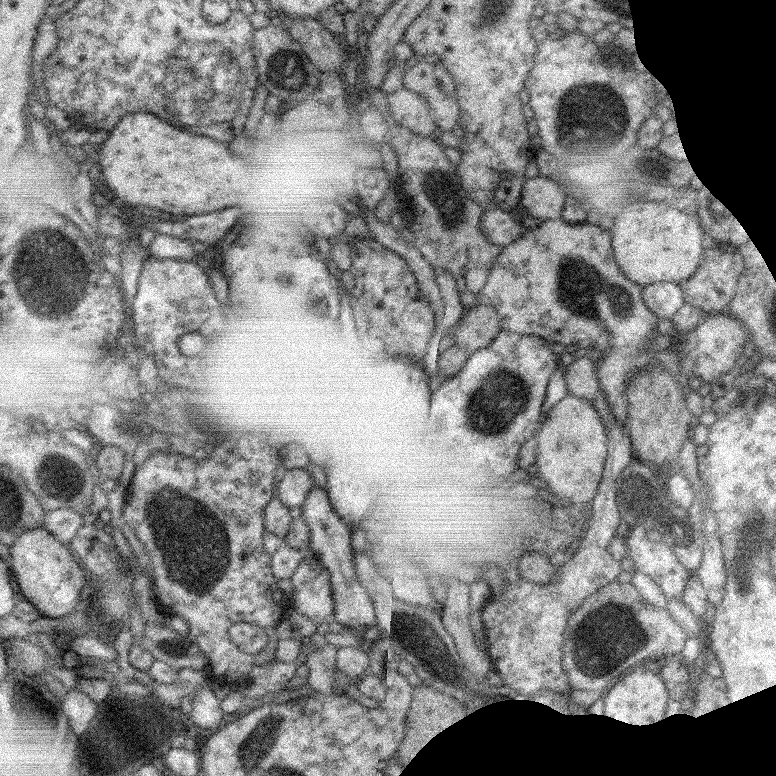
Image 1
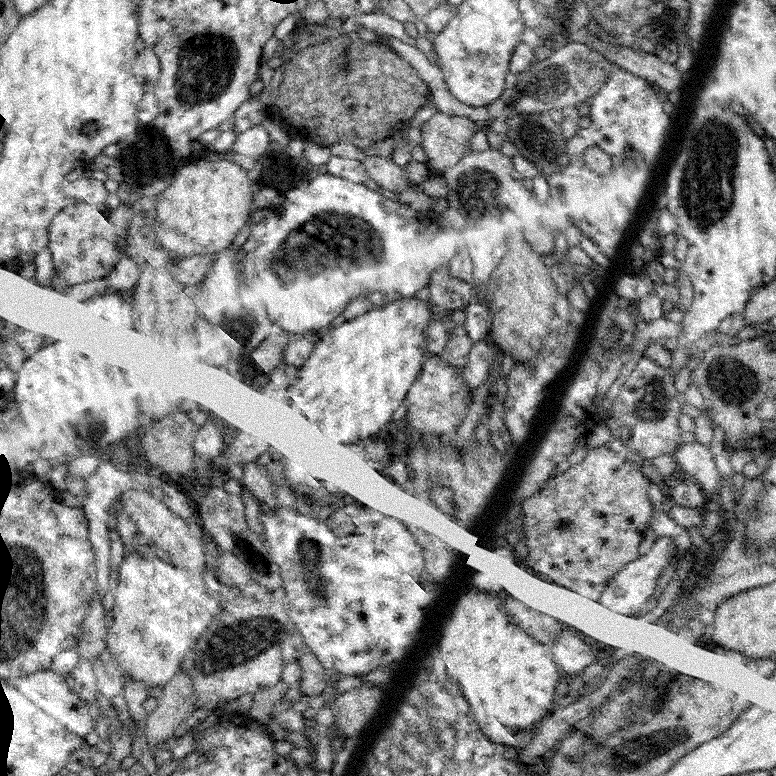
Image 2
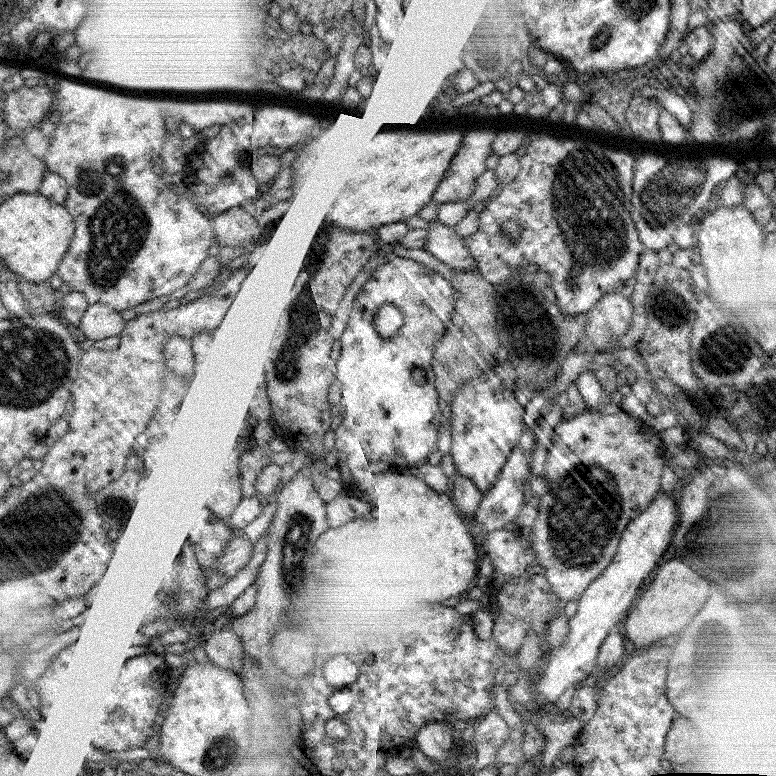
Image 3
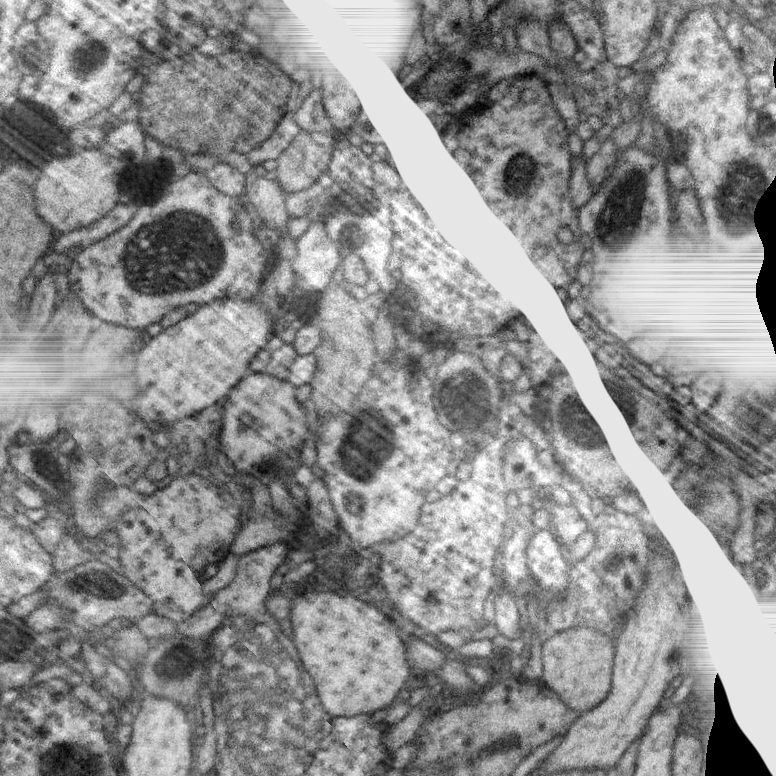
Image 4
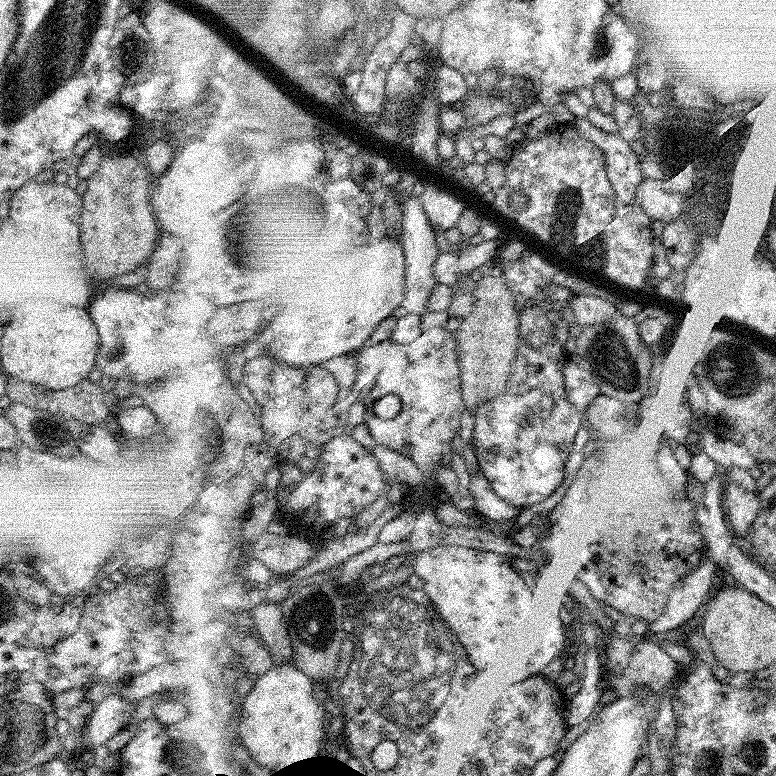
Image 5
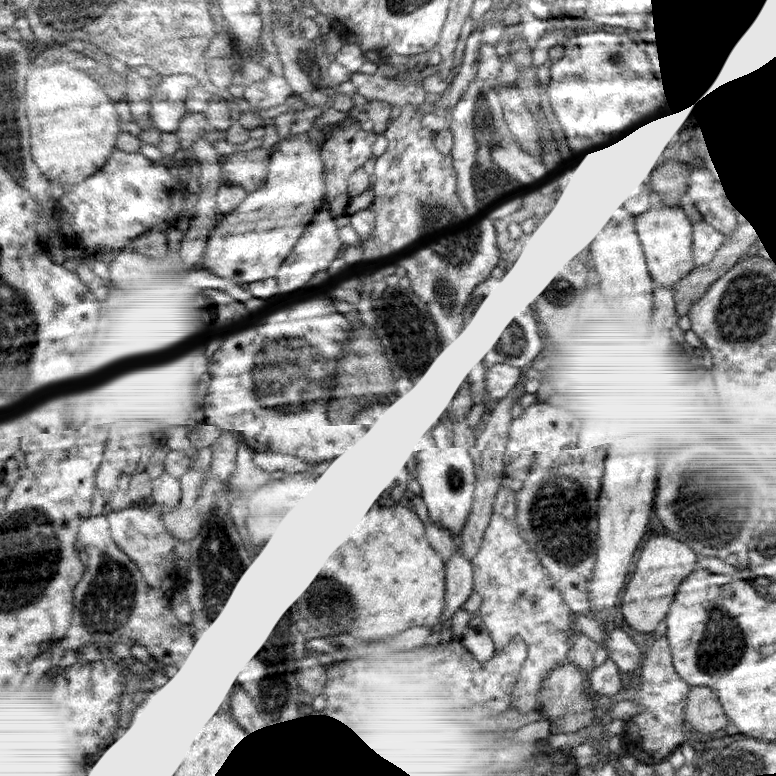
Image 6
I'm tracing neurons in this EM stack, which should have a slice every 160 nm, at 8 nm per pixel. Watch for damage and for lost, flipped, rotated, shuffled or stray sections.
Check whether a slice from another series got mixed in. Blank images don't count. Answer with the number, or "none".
none

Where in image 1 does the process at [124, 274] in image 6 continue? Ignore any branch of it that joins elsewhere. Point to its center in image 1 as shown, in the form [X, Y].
[477, 325]

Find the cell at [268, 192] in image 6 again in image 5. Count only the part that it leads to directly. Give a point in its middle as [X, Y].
[336, 312]

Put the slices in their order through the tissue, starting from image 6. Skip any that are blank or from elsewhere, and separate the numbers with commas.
6, 3, 1, 5, 4, 2

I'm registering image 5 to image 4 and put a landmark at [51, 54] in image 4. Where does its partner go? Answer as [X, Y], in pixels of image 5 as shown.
[144, 52]

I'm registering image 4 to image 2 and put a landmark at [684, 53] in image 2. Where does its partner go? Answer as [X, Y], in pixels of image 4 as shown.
[581, 39]

